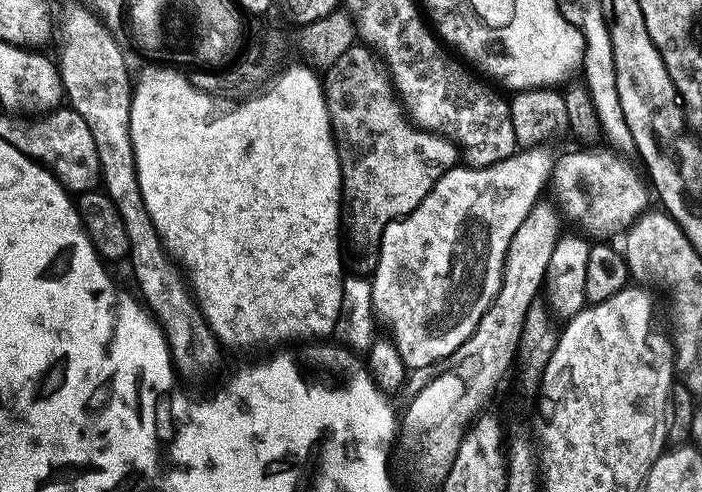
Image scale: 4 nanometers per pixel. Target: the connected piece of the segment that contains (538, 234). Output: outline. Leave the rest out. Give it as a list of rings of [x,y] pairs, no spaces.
[[[538,202],[507,244],[503,278],[497,296],[500,297],[500,320],[504,320],[504,324],[512,324],[512,328],[522,328],[527,311],[539,295],[550,254],[553,253],[562,230],[559,223],[561,224],[559,213],[550,204],[548,206],[544,202]]]

